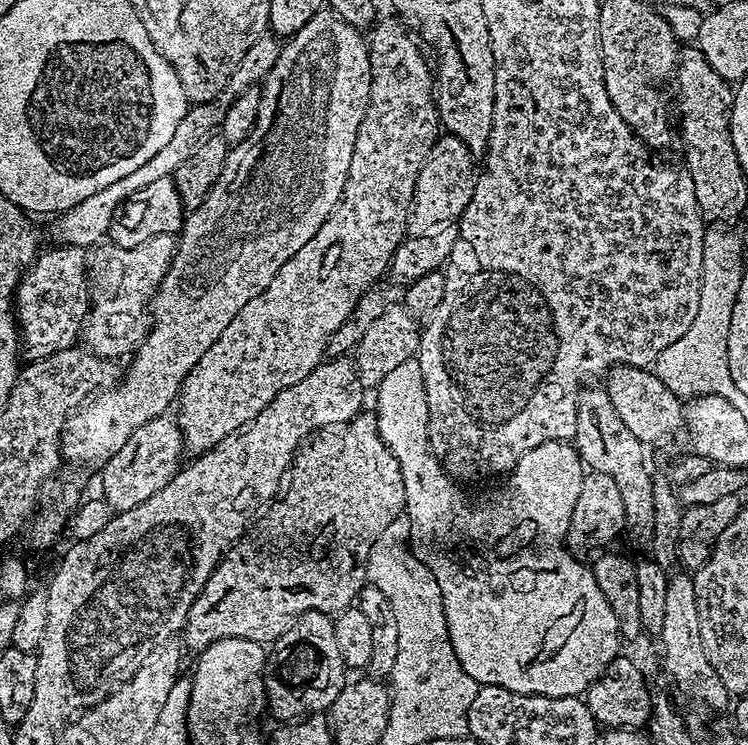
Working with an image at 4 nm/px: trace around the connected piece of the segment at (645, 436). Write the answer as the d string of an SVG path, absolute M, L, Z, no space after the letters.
M629 364L615 365L607 373L606 391L618 418L626 422L626 430L634 434L645 446L656 444L667 438L671 432L683 427L682 402L648 368L634 368Z

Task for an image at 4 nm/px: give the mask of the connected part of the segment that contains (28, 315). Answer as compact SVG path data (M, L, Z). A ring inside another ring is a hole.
M53 247L36 258L16 287L14 311L22 348L29 361L50 358L58 350L73 347L81 339L90 311L89 253L83 247Z

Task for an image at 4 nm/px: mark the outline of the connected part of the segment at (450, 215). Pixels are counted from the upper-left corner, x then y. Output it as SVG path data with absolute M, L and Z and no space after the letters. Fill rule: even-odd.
M441 135L432 148L432 155L424 161L416 179L412 195L407 231L414 236L433 228L436 224L450 224L459 221L460 215L468 209L470 198L476 189L478 168L472 165L473 152L456 136Z

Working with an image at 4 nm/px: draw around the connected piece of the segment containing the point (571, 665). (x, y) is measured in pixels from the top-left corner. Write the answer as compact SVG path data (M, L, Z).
M413 358L398 362L386 378L382 378L376 392L376 429L380 432L382 442L394 454L398 466L402 472L402 486L404 487L404 511L403 515L410 522L410 547L417 556L423 558L434 578L438 582L438 590L442 596L444 618L448 627L448 638L452 644L452 650L462 670L470 674L470 678L476 680L477 685L493 684L502 686L508 692L521 692L527 696L575 696L587 692L588 687L605 672L610 662L621 655L622 637L620 635L620 623L614 618L614 610L610 610L610 602L598 590L598 582L592 577L591 571L584 568L566 547L566 537L570 526L570 514L574 514L574 502L578 502L578 494L582 490L582 482L586 475L586 469L580 463L580 456L576 453L571 443L562 440L551 440L542 446L534 446L516 463L515 468L507 473L504 485L497 496L488 496L485 500L471 500L463 492L461 485L447 476L440 463L432 453L432 443L428 440L428 403L426 402L426 388L422 378L419 359Z

